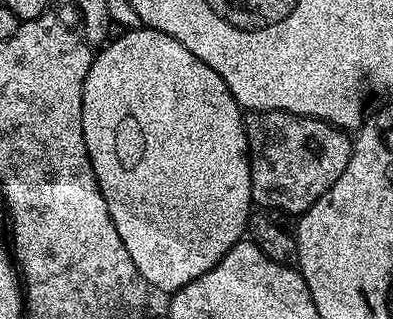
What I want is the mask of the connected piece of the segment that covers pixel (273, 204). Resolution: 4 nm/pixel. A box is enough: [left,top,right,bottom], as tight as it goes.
[245,111,353,215]

